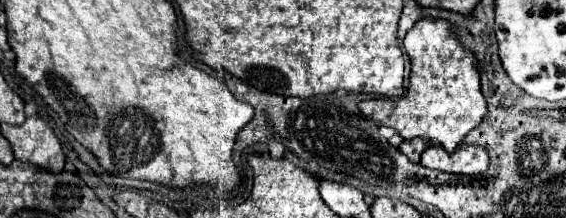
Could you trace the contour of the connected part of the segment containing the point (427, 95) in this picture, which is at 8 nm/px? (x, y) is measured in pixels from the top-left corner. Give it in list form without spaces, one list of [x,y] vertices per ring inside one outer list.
[[[417,21],[403,39],[403,47],[411,59],[411,85],[407,93],[399,99],[385,101],[381,111],[385,109],[387,113],[379,113],[379,101],[375,99],[361,101],[359,111],[365,119],[395,129],[403,139],[423,137],[435,145],[441,145],[447,153],[453,153],[465,135],[489,113],[481,95],[477,61],[457,43],[449,23],[445,21]]]

